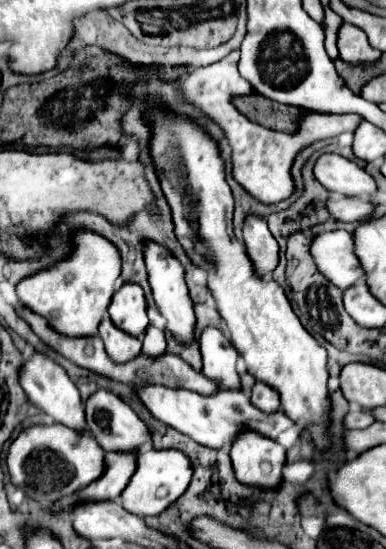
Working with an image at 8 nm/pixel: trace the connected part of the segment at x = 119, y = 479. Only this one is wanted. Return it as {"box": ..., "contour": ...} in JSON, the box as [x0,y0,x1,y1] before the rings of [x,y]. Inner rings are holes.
{"box":[73,452,135,500],"contour":[[[107,452],[105,472],[93,484],[89,484],[89,488],[75,492],[73,500],[115,500],[125,490],[125,484],[129,484],[129,476],[133,476],[135,468],[135,452]]]}

